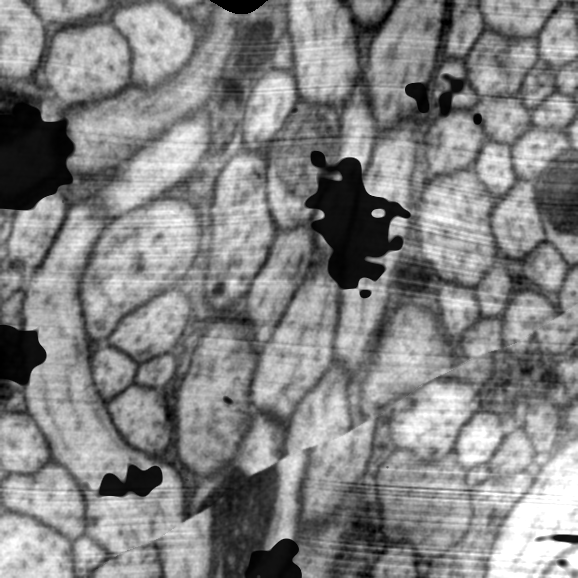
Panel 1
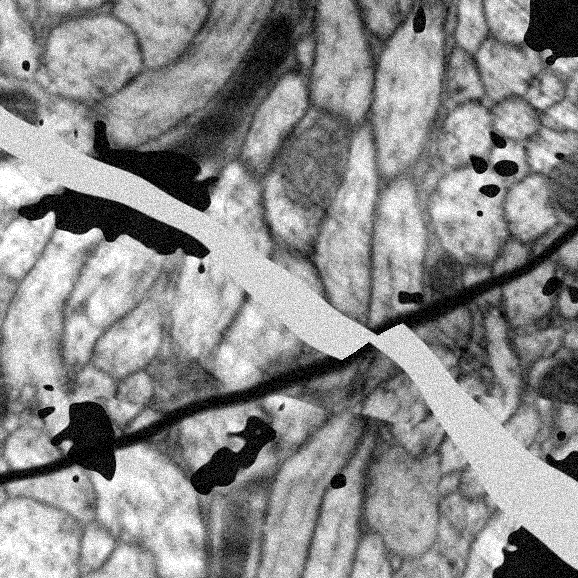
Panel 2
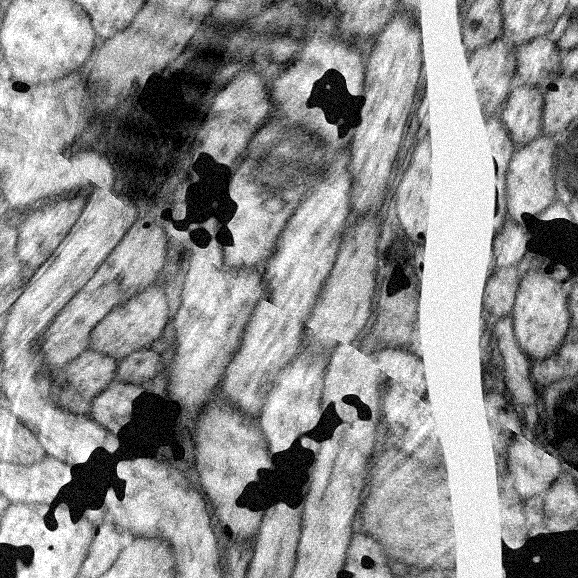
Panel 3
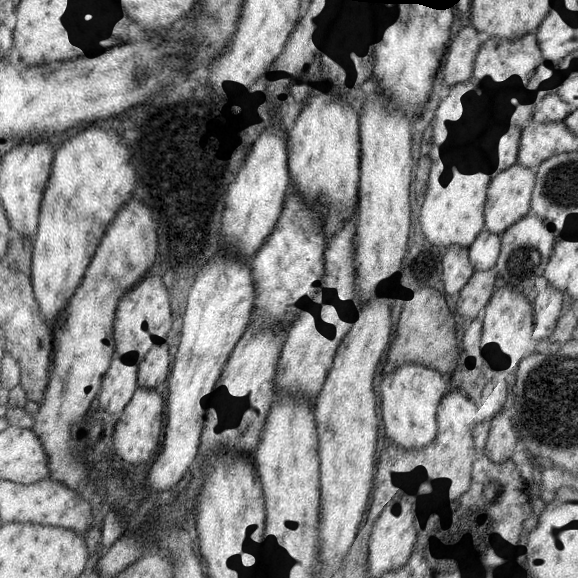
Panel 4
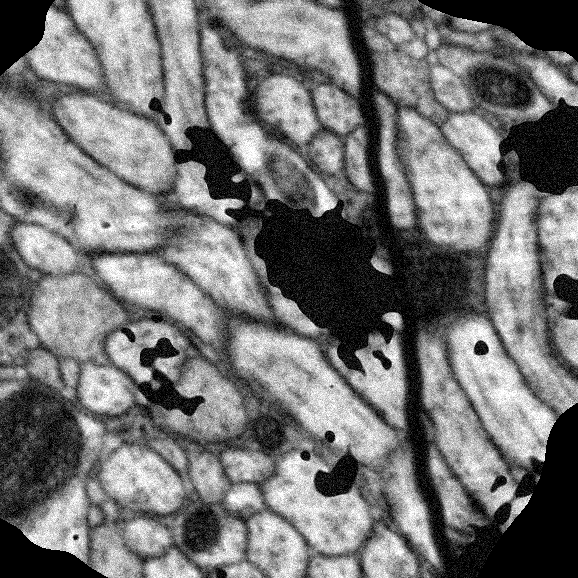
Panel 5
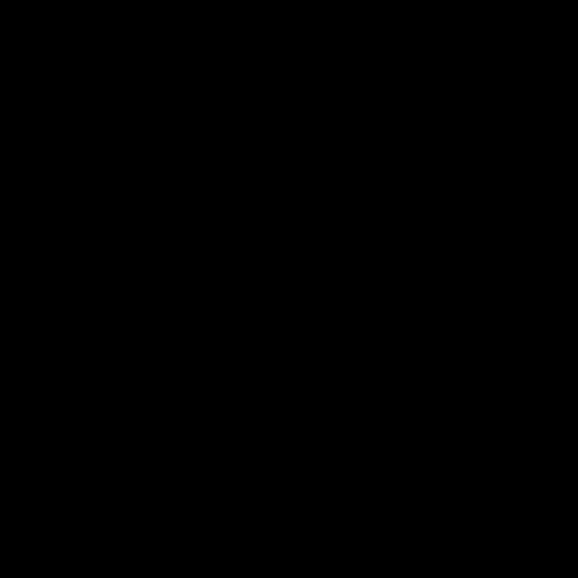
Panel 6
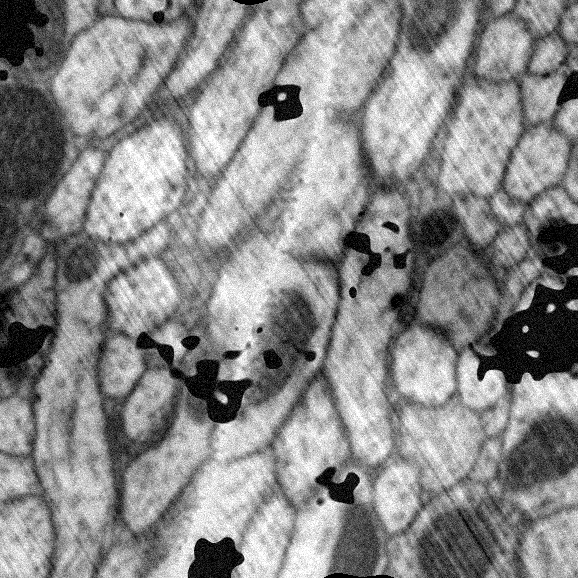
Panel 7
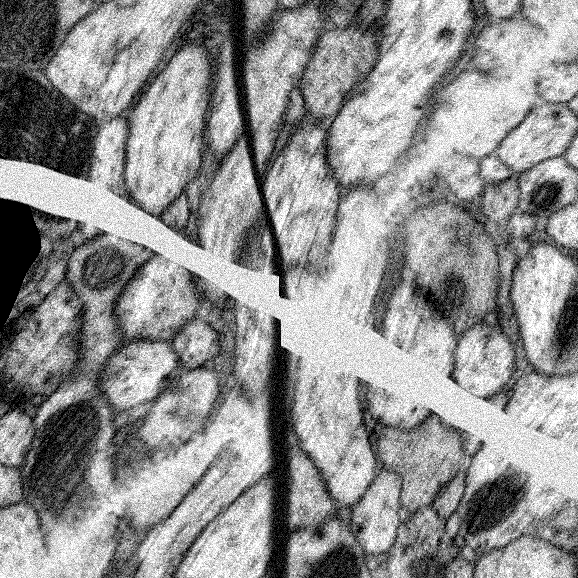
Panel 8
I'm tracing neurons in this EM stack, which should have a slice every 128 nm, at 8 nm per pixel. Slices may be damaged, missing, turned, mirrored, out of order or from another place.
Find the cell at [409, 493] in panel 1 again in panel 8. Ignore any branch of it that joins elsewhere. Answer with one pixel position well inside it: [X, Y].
[427, 460]

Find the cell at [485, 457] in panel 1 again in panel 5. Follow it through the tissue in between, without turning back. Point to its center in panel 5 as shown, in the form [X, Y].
[108, 391]

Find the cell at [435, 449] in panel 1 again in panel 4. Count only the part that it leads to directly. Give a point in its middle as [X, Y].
[410, 398]

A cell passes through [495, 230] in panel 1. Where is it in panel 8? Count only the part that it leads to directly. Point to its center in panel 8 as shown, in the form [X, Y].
[542, 138]

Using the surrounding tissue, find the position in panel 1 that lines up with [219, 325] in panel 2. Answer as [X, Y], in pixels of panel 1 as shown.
[238, 305]

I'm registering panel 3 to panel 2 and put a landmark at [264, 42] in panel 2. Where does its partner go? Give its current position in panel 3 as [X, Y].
[210, 26]

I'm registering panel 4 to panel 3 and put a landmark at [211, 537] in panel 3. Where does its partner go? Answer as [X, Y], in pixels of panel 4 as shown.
[196, 561]

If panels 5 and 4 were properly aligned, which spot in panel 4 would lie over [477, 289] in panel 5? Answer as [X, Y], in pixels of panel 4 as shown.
[170, 109]

